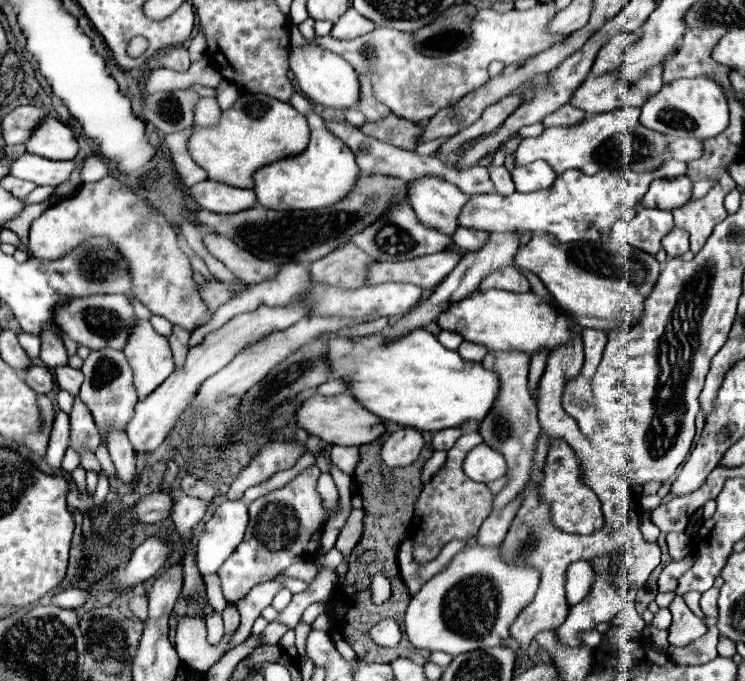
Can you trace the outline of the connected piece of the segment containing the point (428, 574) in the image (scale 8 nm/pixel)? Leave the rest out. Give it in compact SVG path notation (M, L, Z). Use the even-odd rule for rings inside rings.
M408 536L400 544L400 550L398 550L398 568L400 568L400 576L402 576L402 580L404 580L410 596L414 596L422 588L422 584L426 584L432 576L436 576L438 570L442 570L444 566L448 566L448 562L452 562L452 558L464 548L464 544L466 542L454 540L454 542L450 542L450 544L444 546L442 554L436 560L420 564L420 562L414 560L414 554L412 554L414 542L412 542L412 536Z

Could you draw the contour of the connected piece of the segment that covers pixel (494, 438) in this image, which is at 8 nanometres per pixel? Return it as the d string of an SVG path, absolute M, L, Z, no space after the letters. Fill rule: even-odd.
M496 352L494 370L500 376L502 388L492 412L480 424L480 434L488 446L502 452L508 462L506 476L508 484L494 496L494 510L502 510L530 480L530 470L536 452L536 436L540 436L540 424L536 418L536 402L528 388L528 368L530 356L524 352Z

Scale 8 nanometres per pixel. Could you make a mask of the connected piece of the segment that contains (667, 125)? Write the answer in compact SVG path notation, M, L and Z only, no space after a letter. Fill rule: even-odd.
M684 78L672 84L664 84L658 94L648 98L648 102L642 106L640 124L672 138L714 138L728 126L728 98L724 96L722 88L710 78Z

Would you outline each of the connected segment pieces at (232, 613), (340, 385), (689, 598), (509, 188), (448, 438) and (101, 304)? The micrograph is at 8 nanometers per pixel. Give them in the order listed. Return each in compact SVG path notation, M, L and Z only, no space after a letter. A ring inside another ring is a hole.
M232 604L224 610L222 618L224 618L224 628L226 628L226 632L234 632L234 630L240 626L240 614L238 614L238 610L236 610Z
M330 378L328 382L324 382L324 386L318 386L316 390L310 390L310 392L316 392L316 394L324 394L324 396L334 396L334 394L342 394L342 392L348 392L348 382L344 382L344 378Z
M688 592L688 594L684 594L684 598L686 598L686 604L690 606L690 610L698 616L698 618L704 618L704 612L700 610L700 592Z
M490 164L490 166L488 166L488 172L490 172L490 180L494 182L498 194L508 196L508 194L514 192L512 176L510 176L510 172L508 172L504 166L494 166L494 164Z
M446 428L446 430L440 430L432 438L432 446L434 446L434 450L448 452L456 444L456 440L460 436L462 436L462 428Z
M98 294L88 298L74 298L56 310L56 324L78 344L88 346L90 350L114 348L122 350L128 342L128 334L132 334L132 326L136 322L134 308L130 298L124 294Z

